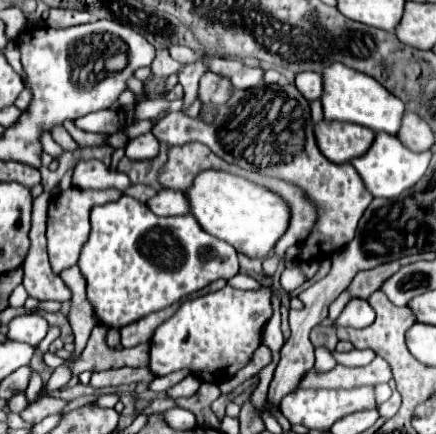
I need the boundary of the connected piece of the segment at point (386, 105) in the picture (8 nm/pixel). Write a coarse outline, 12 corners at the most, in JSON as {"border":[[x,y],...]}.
{"border":[[326,67],[326,121],[398,135],[406,111],[368,75]]}

